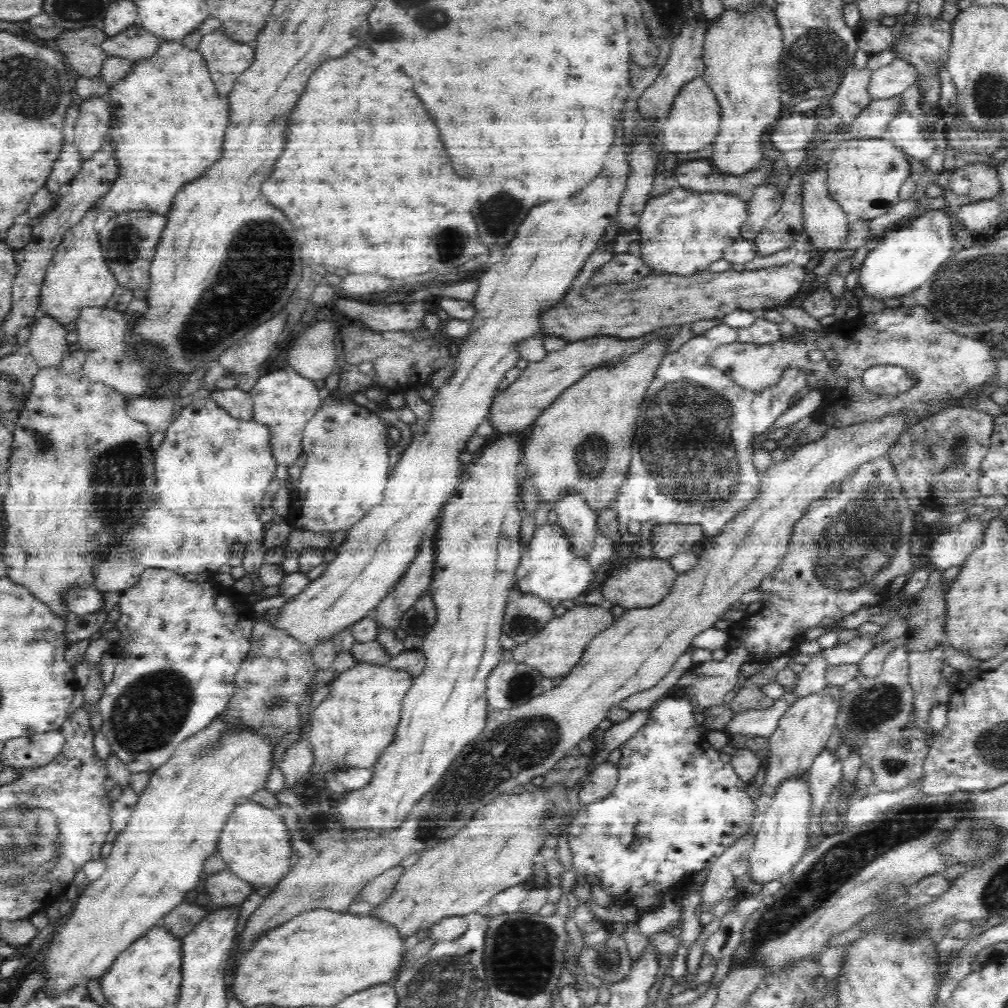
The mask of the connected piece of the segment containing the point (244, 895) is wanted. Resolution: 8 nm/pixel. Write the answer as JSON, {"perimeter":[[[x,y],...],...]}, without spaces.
{"perimeter":[[[228,870],[210,875],[205,881],[204,891],[214,904],[244,904],[254,887]]]}

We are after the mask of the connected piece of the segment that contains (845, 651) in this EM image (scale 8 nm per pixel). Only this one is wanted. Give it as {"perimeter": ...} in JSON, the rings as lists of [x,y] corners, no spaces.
{"perimeter":[[[855,637],[848,643],[836,646],[836,648],[823,649],[819,654],[821,658],[825,658],[827,665],[840,666],[840,664],[856,664],[876,646],[874,637]]]}

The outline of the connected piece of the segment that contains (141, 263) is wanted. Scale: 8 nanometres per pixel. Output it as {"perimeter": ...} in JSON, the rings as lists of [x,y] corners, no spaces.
{"perimeter":[[[130,210],[111,216],[107,225],[100,231],[100,244],[104,260],[120,286],[126,290],[144,290],[148,292],[150,284],[150,264],[156,252],[156,246],[162,236],[167,217],[158,212]]]}

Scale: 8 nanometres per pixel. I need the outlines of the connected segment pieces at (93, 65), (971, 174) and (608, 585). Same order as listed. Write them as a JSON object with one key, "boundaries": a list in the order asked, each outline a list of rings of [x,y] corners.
{"boundaries":[[[[80,28],[66,30],[56,40],[54,46],[62,54],[62,58],[72,65],[79,76],[98,78],[101,76],[102,64],[108,58],[101,47],[107,34],[96,28]]],[[[984,164],[956,168],[953,172],[957,174],[956,181],[950,182],[944,191],[946,194],[952,194],[952,191],[960,194],[966,200],[964,204],[996,198],[1000,192],[1000,181],[996,172]]],[[[654,557],[637,558],[623,569],[618,569],[612,578],[604,582],[602,594],[606,601],[625,610],[652,607],[664,600],[678,575],[670,560],[658,560]]]]}

